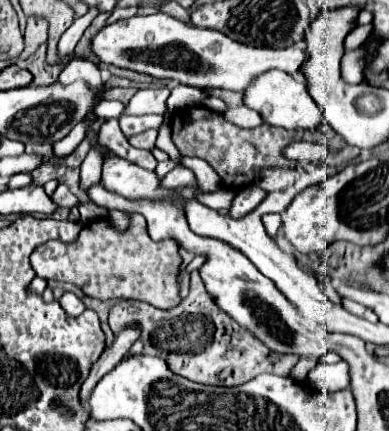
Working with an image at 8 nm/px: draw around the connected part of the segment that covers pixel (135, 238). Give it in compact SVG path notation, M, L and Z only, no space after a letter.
M131 215L131 227L125 233L117 233L109 225L99 225L99 221L87 223L79 237L73 243L63 241L47 241L39 245L30 256L31 265L43 279L57 279L75 283L85 295L97 299L139 299L147 301L157 309L169 311L181 303L179 297L179 271L181 271L181 257L179 245L173 239L163 239L155 243L147 233L147 223L141 215Z

